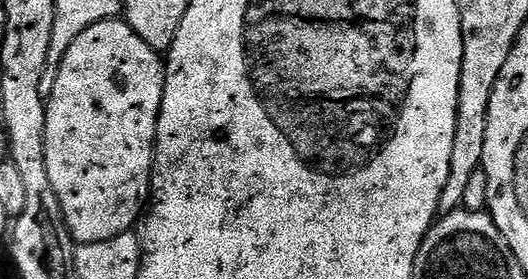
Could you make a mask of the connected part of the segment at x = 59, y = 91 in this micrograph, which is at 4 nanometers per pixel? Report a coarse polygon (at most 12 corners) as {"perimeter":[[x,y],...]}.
{"perimeter":[[125,20],[68,47],[46,103],[78,245],[150,200],[166,66]]}

